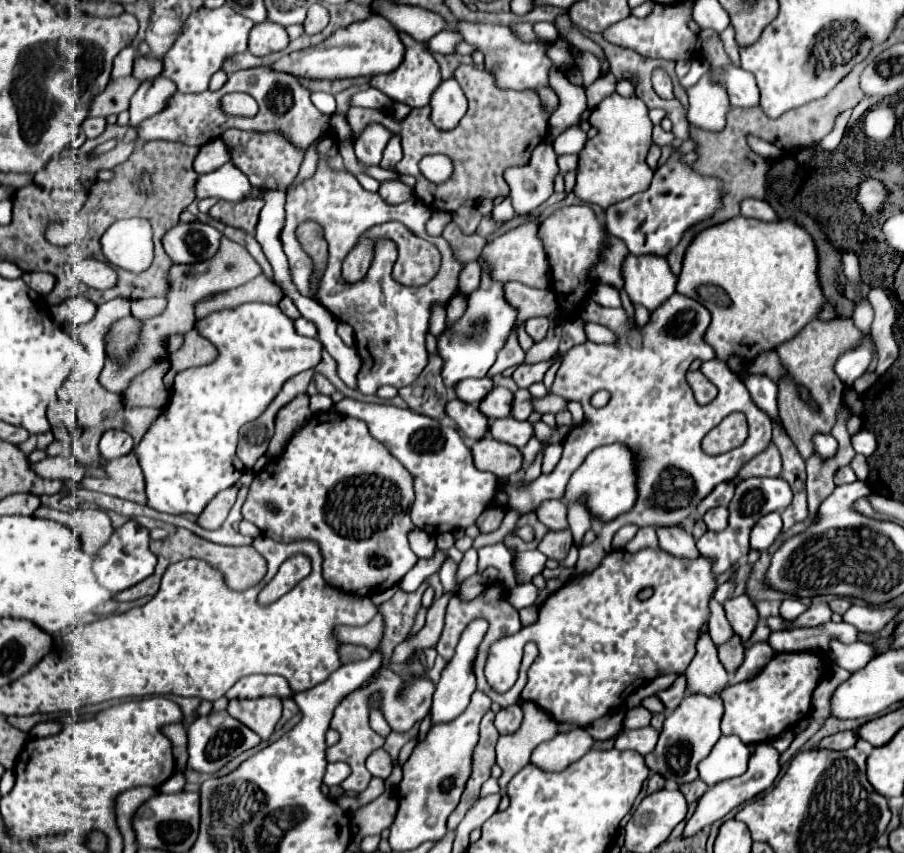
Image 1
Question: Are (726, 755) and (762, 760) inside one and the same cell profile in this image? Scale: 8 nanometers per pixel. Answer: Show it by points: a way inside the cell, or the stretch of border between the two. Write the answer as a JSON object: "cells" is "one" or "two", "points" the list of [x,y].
{"cells":"two","points":[[709,787],[715,786],[718,782],[744,774],[750,758]]}

